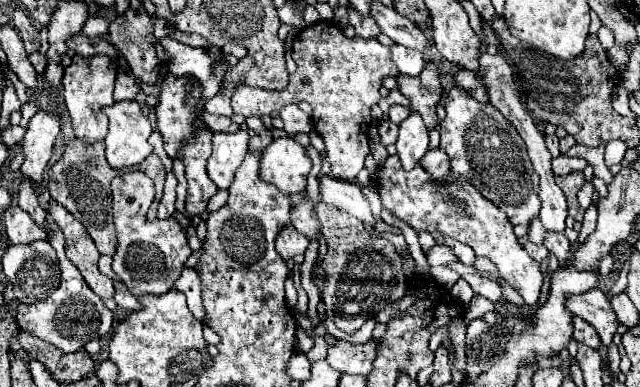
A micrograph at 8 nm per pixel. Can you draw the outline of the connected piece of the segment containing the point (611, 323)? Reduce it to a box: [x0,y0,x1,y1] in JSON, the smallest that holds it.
[565,289,619,347]

